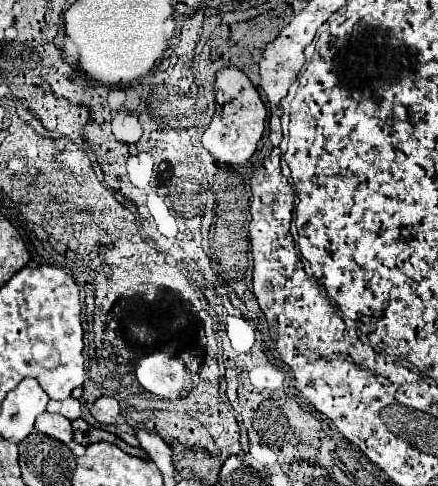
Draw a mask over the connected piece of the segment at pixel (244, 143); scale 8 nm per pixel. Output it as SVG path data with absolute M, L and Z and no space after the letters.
M225 67L217 73L215 81L215 115L211 119L211 125L201 137L203 147L211 153L211 157L217 163L225 165L245 165L249 163L251 155L257 149L257 143L265 129L265 105L257 93L257 89L251 85L247 75L235 67Z

